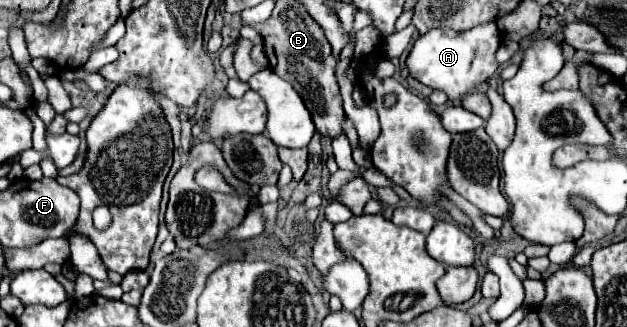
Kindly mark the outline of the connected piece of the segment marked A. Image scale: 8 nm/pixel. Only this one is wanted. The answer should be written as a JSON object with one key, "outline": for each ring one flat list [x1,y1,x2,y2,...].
{"outline":[[493,20,465,32,455,32,451,28,433,28,415,40,405,64,415,80,433,90,443,90,449,100,455,100,475,90,495,72,495,52,499,48,499,40,501,30]]}

